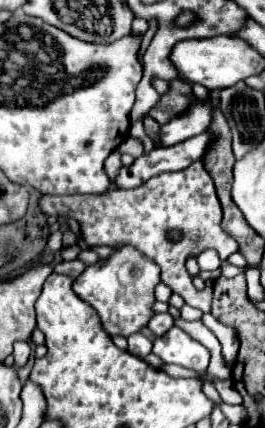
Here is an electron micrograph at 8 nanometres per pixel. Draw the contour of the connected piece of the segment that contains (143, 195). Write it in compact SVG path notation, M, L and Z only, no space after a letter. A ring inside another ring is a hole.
M194 162L192 166L188 166L182 172L174 172L174 174L158 174L152 176L146 184L142 184L140 188L134 190L110 190L106 194L84 194L84 196L42 196L40 198L40 208L46 216L64 216L64 218L74 218L80 222L84 240L88 246L110 246L110 248L118 248L124 244L130 244L132 248L140 250L146 258L150 258L152 262L156 262L162 270L162 282L166 286L170 286L176 294L180 294L184 298L184 302L188 306L200 308L202 312L210 312L210 302L212 302L212 292L200 292L194 288L190 280L190 274L186 270L186 258L190 254L198 256L202 250L206 248L216 248L220 258L226 260L230 254L238 252L238 242L234 242L232 236L228 236L220 222L222 222L222 208L220 208L220 200L216 196L214 190L214 182L210 180L210 174L204 170L202 162ZM168 230L182 230L184 238L180 242L170 242L166 238Z

